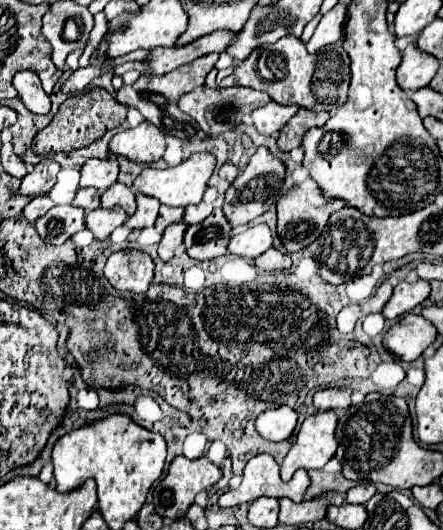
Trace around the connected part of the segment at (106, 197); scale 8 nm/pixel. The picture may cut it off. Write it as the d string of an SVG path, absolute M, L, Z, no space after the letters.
M113 184L105 190L101 196L101 206L111 208L111 206L121 206L129 216L135 212L135 192L127 188L125 184Z

